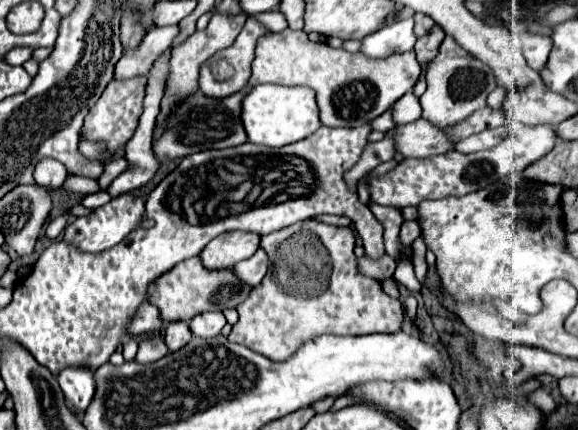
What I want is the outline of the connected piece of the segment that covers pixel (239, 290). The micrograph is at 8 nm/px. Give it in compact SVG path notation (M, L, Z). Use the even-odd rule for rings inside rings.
M191 257L179 265L175 265L171 271L155 279L149 287L149 303L157 305L159 315L163 323L171 321L189 321L199 313L213 311L213 295L215 295L215 311L223 311L229 307L237 307L243 303L249 295L249 287L235 279L231 269L221 269L221 271L209 271L201 265L199 257Z

